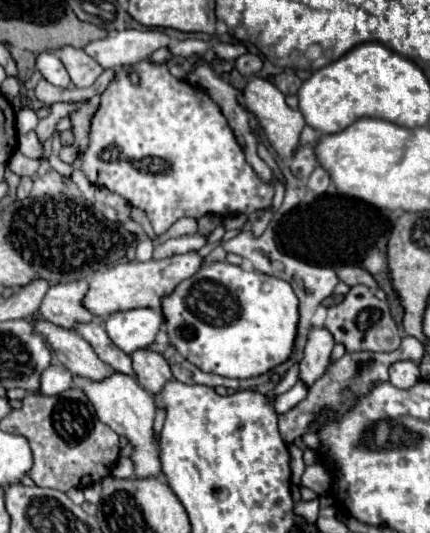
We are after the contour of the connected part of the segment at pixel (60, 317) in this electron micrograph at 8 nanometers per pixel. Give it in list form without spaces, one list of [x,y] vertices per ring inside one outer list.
[[[87,279],[71,281],[65,285],[53,285],[43,301],[41,301],[41,315],[65,329],[73,329],[77,323],[89,323],[93,315],[81,305],[81,297],[87,291]]]

